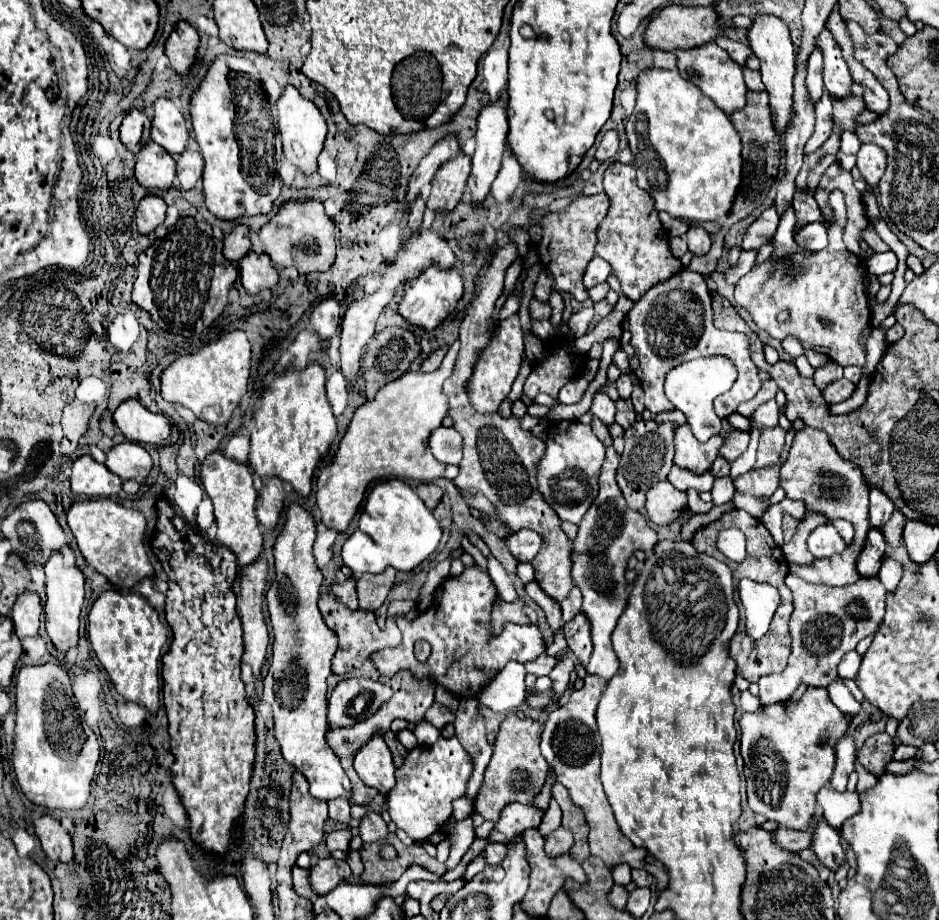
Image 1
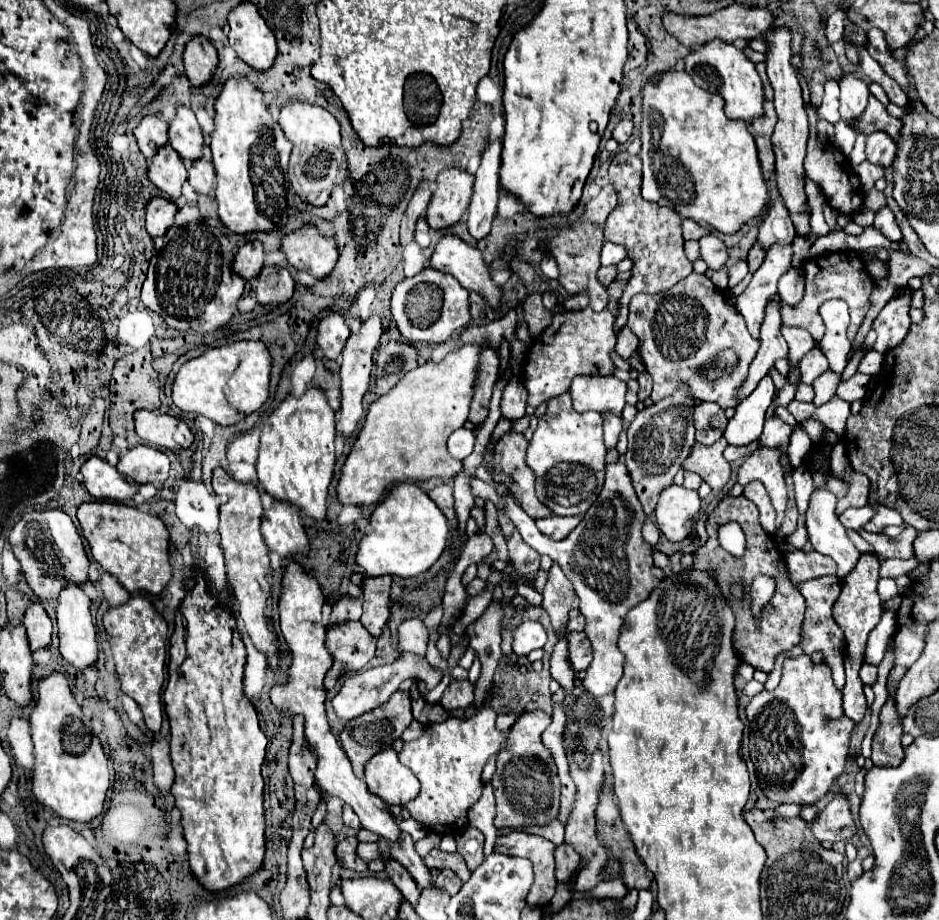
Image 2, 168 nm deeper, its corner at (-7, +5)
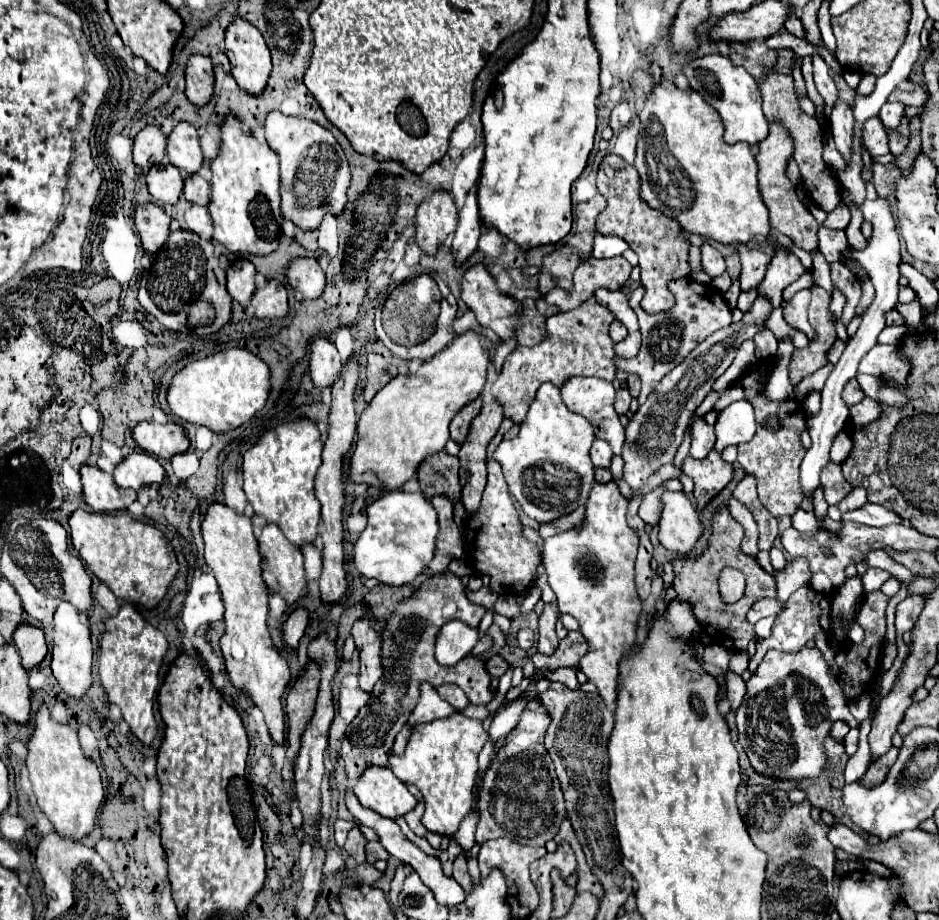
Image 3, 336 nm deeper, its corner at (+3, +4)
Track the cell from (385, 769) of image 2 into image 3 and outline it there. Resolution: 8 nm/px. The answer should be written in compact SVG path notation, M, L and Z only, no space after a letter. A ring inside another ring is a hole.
M368 766L354 786L354 794L362 806L374 812L396 818L404 816L416 806L416 798L410 794L408 786L400 782L390 768Z

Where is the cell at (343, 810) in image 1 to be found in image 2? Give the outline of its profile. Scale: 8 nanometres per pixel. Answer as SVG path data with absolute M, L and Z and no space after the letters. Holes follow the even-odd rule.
M344 805L344 815L342 815L342 819L344 819L344 823L346 823L346 827L350 827L350 829L354 829L354 831L358 831L358 829L362 829L362 825L360 825L360 819L358 819L358 815L348 807L348 805Z

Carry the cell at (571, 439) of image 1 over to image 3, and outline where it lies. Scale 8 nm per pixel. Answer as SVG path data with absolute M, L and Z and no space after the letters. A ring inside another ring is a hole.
M542 384L520 424L520 432L516 438L500 442L494 460L502 466L506 484L522 510L538 522L552 522L574 512L588 500L594 484L594 466L588 456L592 440L592 424L564 406L560 388L554 384Z

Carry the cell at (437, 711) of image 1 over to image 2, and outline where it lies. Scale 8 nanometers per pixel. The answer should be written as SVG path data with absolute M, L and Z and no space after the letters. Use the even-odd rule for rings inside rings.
M452 681L442 693L440 705L448 711L466 709L474 701L474 685L470 681Z

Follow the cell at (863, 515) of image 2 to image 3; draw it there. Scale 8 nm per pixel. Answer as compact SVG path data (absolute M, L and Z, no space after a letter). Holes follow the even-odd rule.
M864 504L862 508L858 510L850 510L850 512L844 512L842 514L842 520L852 520L852 522L860 522L860 524L866 524L866 526L888 526L888 524L894 524L894 522L900 522L900 516L886 510L884 506L878 506L878 504Z

